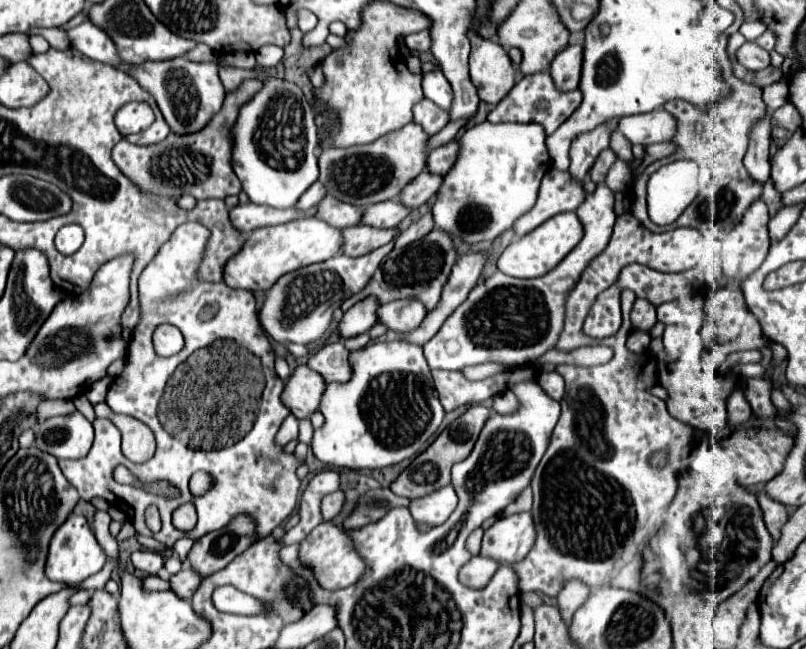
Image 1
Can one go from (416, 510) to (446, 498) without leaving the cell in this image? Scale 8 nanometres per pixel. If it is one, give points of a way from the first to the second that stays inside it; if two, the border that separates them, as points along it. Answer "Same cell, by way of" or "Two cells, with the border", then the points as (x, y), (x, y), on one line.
Same cell, by way of (431, 508)

